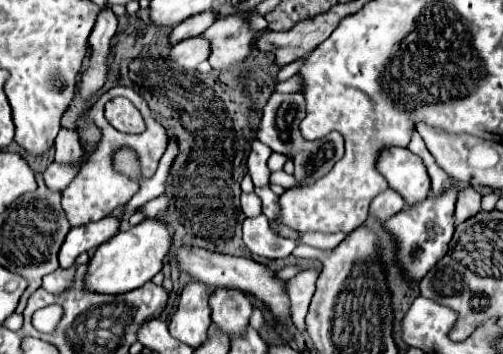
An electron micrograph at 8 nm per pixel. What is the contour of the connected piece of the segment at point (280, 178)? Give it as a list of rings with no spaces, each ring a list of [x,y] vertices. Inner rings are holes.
[[[281,170],[281,172],[273,172],[273,174],[271,174],[271,184],[279,184],[279,186],[283,186],[283,188],[295,188],[297,180],[295,180],[295,176],[289,176],[289,174],[285,174],[285,172]]]

